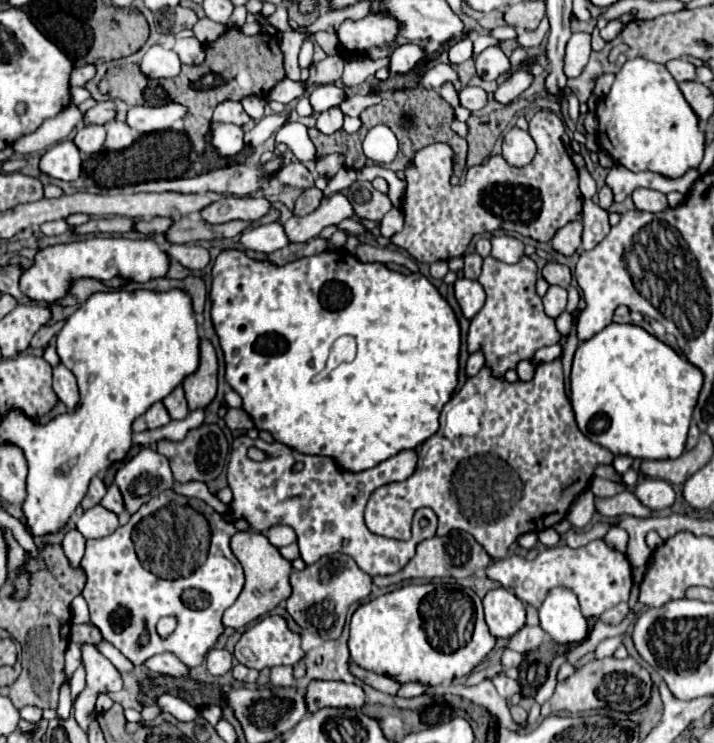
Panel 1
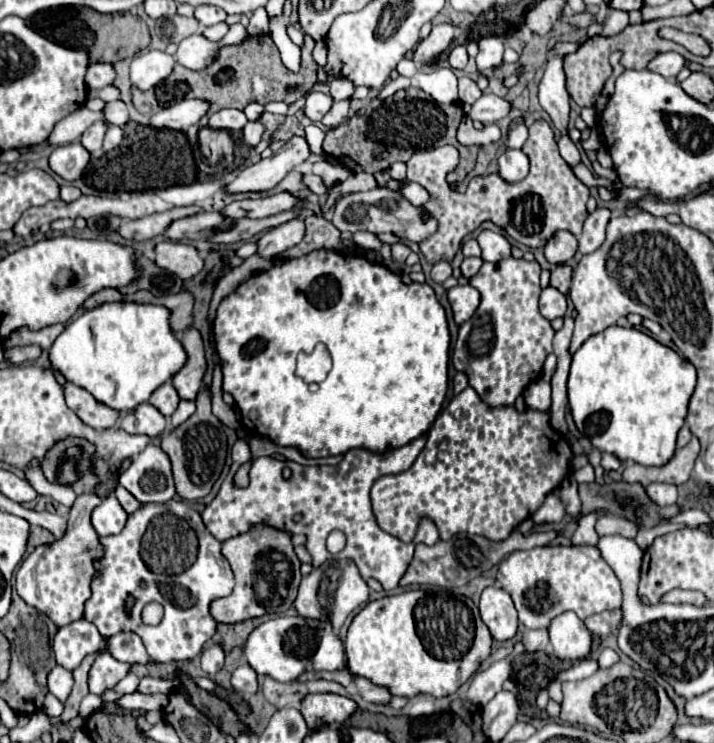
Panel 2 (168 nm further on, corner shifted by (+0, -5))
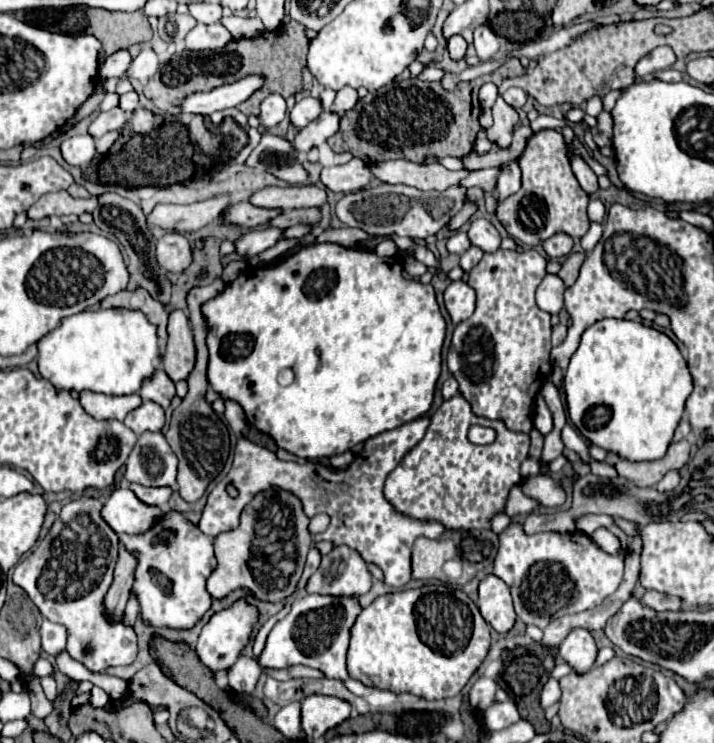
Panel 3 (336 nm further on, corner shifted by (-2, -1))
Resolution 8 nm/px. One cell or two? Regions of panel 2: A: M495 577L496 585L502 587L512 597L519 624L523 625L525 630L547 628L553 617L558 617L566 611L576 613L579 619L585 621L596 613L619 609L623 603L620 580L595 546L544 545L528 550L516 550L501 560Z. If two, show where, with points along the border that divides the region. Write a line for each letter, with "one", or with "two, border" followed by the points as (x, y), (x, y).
A: one

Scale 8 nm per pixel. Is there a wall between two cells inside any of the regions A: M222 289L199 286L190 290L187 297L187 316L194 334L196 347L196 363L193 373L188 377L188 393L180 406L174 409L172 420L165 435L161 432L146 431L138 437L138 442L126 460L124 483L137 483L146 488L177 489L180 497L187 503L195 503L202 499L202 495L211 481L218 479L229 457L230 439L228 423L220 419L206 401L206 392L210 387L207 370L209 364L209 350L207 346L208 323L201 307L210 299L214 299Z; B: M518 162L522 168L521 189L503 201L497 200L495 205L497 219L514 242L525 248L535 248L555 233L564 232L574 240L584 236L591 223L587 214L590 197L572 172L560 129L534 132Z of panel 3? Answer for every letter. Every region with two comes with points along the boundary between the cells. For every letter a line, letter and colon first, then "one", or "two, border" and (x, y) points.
A: two, border (165, 435), (165, 440), (178, 461), (176, 467), (176, 488)
B: one

